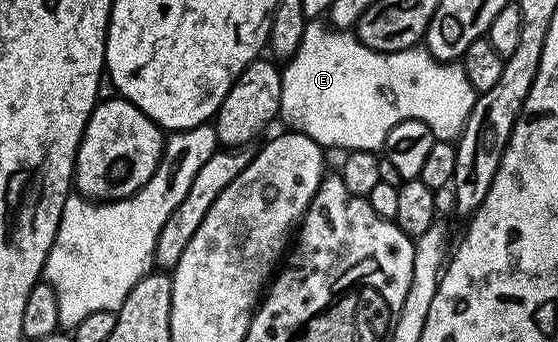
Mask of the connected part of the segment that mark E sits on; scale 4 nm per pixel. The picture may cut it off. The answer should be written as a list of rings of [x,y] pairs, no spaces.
[[[319,18],[308,19],[307,25],[305,26],[305,34],[301,38],[301,46],[292,54],[290,60],[286,61],[282,73],[279,116],[282,117],[282,119],[287,119],[286,127],[288,129],[303,132],[309,138],[313,138],[313,142],[320,144],[324,150],[331,150],[331,147],[335,147],[352,152],[356,152],[357,150],[375,152],[376,150],[382,149],[384,142],[387,141],[389,130],[393,130],[393,126],[397,126],[406,120],[420,120],[421,122],[425,122],[433,130],[436,140],[454,141],[459,133],[463,131],[463,127],[467,125],[467,119],[477,99],[477,94],[473,90],[469,78],[465,78],[465,70],[463,69],[462,63],[439,60],[436,56],[431,55],[426,47],[423,46],[406,48],[400,52],[378,52],[362,44],[354,31],[333,28],[330,23],[324,22]]]

